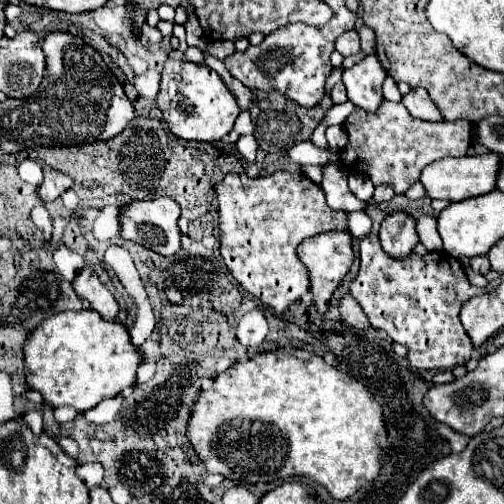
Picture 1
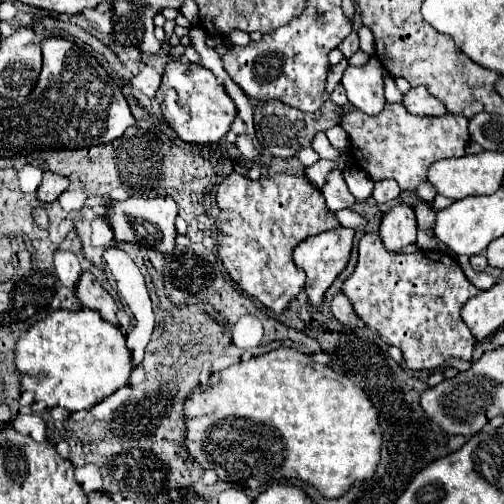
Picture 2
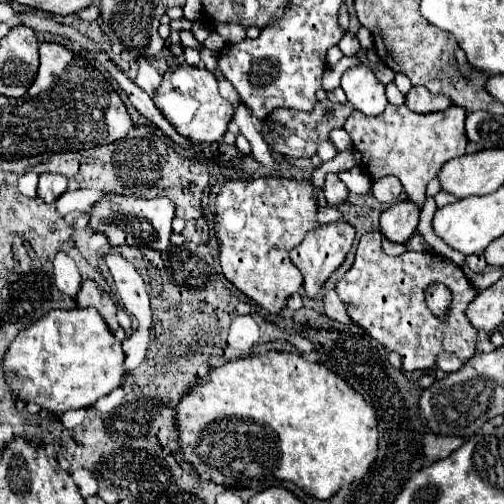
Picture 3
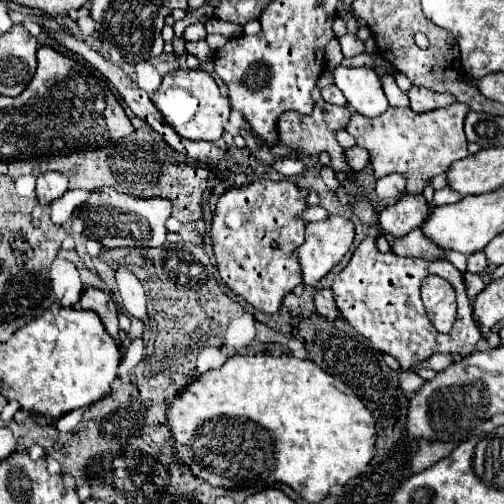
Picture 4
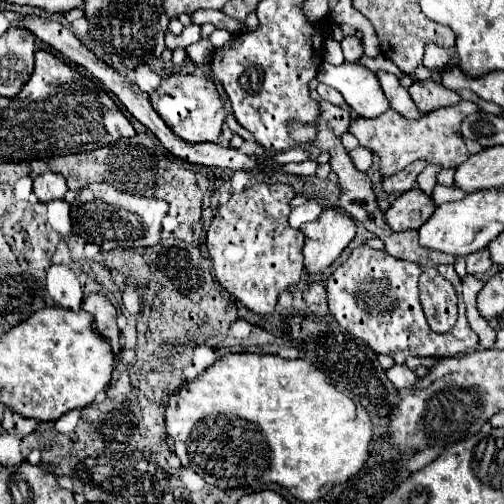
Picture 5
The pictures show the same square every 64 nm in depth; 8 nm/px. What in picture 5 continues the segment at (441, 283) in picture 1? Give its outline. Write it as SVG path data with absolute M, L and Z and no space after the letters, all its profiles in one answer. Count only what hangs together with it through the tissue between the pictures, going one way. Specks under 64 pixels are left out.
M366 244L354 248L350 258L342 262L326 278L324 288L328 296L328 310L344 330L364 340L374 352L392 356L396 364L404 364L408 356L448 358L448 356L472 352L478 344L478 336L470 330L466 322L466 312L462 302L462 282L454 266L442 264L438 272L454 286L458 294L458 322L448 334L432 332L424 320L424 312L418 298L420 266L412 262L396 260L388 256L386 250L372 250Z

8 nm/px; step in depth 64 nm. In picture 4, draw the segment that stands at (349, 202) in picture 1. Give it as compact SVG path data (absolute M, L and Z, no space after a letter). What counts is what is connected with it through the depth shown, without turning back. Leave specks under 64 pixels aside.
M322 166L322 168L320 168L320 178L324 180L324 184L326 184L332 192L338 190L338 180L334 178L334 172L332 172L330 166Z

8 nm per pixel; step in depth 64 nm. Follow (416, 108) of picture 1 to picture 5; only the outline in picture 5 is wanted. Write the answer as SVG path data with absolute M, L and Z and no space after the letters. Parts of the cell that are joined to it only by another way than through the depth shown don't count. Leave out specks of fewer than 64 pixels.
M416 80L408 88L408 92L422 112L434 112L438 108L454 106L456 102L460 102L458 92L444 88L444 84L434 80Z

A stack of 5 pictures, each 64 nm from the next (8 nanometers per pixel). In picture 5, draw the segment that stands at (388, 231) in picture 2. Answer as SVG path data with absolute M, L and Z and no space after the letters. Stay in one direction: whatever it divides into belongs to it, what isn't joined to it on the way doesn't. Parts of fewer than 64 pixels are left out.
M412 188L404 194L400 194L390 208L386 210L386 222L390 224L392 230L402 232L402 230L418 230L436 210L436 204L432 196L422 192L420 188Z

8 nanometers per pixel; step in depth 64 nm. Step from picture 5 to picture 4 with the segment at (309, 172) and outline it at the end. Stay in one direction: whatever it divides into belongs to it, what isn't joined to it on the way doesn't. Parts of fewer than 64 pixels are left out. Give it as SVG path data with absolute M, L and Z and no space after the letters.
M286 158L284 160L284 164L278 160L278 162L274 162L274 168L278 170L278 172L282 172L284 176L294 176L294 174L304 174L306 170L308 170L308 166L304 164L304 162L300 162L300 160L290 160L290 158Z

